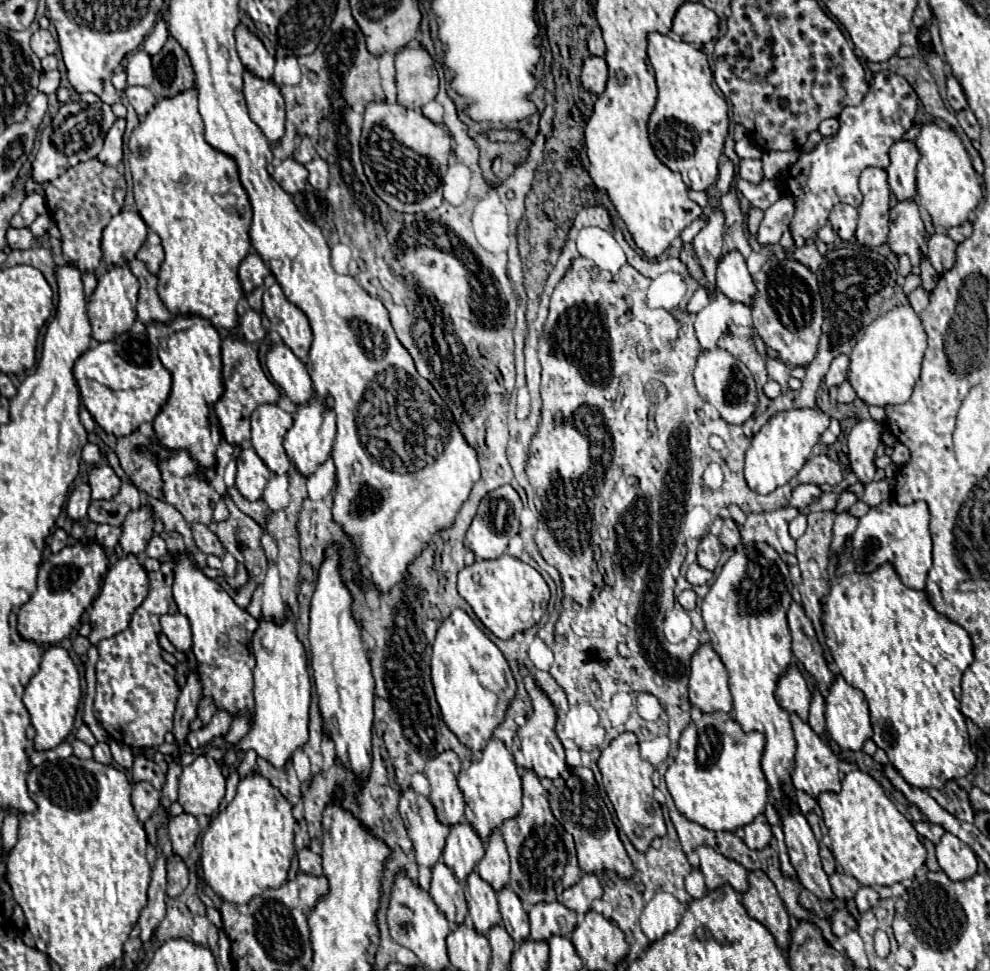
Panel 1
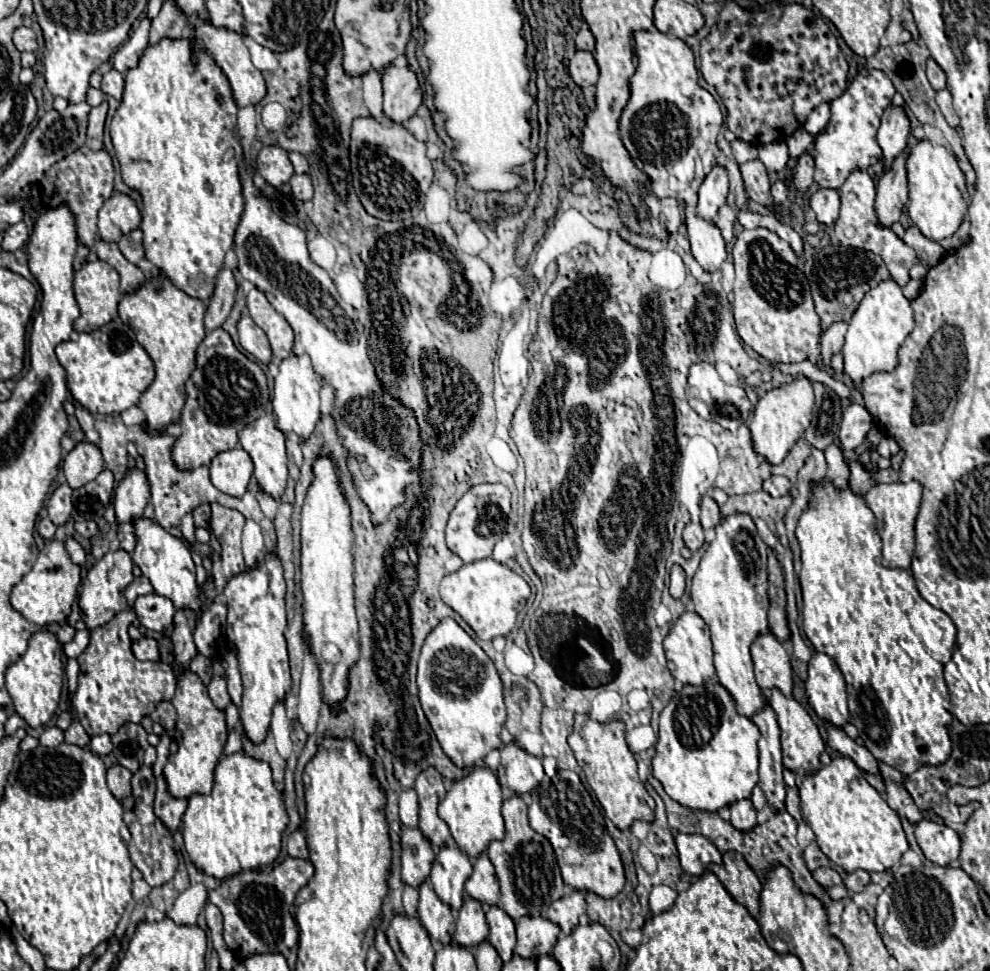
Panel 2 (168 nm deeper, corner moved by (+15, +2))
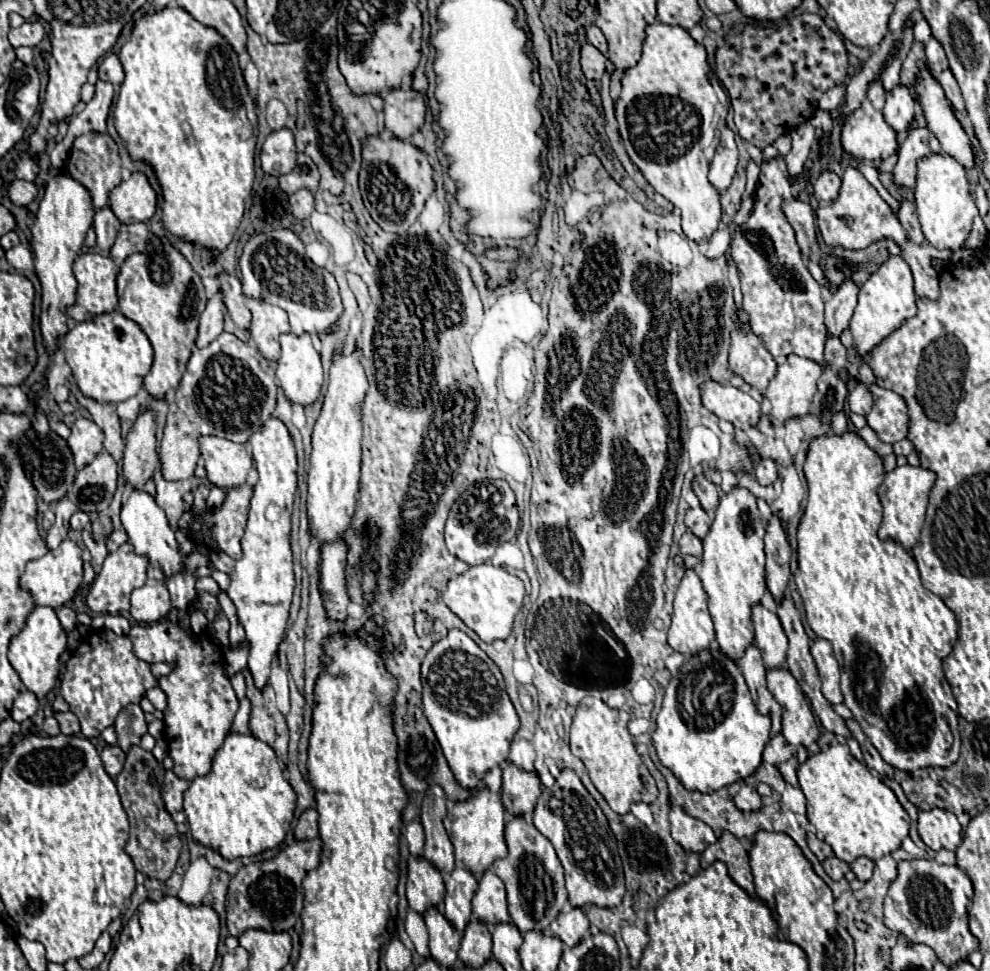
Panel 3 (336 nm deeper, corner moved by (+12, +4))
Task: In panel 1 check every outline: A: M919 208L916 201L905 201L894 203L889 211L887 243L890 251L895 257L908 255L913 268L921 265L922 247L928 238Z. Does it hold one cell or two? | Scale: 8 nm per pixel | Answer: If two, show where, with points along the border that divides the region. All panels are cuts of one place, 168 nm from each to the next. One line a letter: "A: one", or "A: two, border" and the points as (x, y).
A: one

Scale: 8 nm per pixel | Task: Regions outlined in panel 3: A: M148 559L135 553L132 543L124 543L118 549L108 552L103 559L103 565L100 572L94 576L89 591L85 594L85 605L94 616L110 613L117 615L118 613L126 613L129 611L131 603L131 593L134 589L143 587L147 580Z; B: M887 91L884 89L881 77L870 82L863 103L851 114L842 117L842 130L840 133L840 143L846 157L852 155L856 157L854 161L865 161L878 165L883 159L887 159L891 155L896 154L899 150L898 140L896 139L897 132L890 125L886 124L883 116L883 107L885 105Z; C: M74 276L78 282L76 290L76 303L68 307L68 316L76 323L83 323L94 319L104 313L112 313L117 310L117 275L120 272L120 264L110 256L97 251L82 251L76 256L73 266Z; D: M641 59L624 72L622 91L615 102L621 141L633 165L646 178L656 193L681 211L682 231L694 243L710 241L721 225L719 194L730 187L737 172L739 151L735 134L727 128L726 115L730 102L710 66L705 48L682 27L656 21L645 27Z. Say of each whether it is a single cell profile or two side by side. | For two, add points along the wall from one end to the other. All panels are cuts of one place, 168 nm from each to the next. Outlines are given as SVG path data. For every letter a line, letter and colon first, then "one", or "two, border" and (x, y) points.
A: one
B: one
C: one
D: two, border (726, 128), (720, 131), (707, 175), (709, 183), (719, 193)

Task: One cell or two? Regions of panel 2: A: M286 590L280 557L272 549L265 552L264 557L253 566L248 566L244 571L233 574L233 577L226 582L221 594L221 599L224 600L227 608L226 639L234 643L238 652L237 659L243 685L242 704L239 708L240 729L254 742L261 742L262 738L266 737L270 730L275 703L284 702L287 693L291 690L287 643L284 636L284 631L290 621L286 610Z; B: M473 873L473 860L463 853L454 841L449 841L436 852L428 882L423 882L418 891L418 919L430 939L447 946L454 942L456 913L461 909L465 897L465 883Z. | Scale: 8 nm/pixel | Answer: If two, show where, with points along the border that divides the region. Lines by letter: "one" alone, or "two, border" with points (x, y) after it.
A: one
B: two, border (429, 881), (432, 890), (455, 913)

